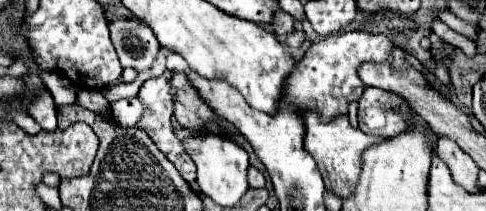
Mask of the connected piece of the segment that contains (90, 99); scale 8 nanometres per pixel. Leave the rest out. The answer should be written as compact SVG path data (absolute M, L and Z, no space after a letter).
M78 89L76 97L78 97L78 103L84 109L92 109L92 113L110 113L112 111L110 103L98 89Z

